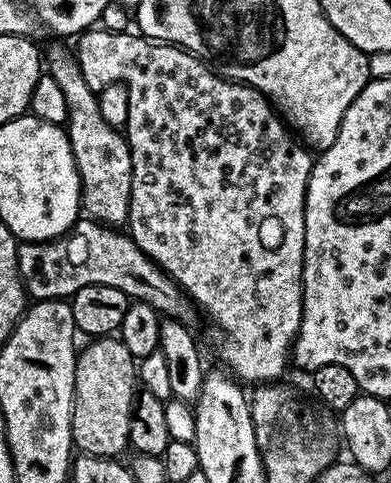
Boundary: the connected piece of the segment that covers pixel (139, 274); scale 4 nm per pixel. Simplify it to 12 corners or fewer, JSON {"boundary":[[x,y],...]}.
{"boundary":[[122,230],[20,242],[32,300],[113,285],[178,323],[195,302]]}

